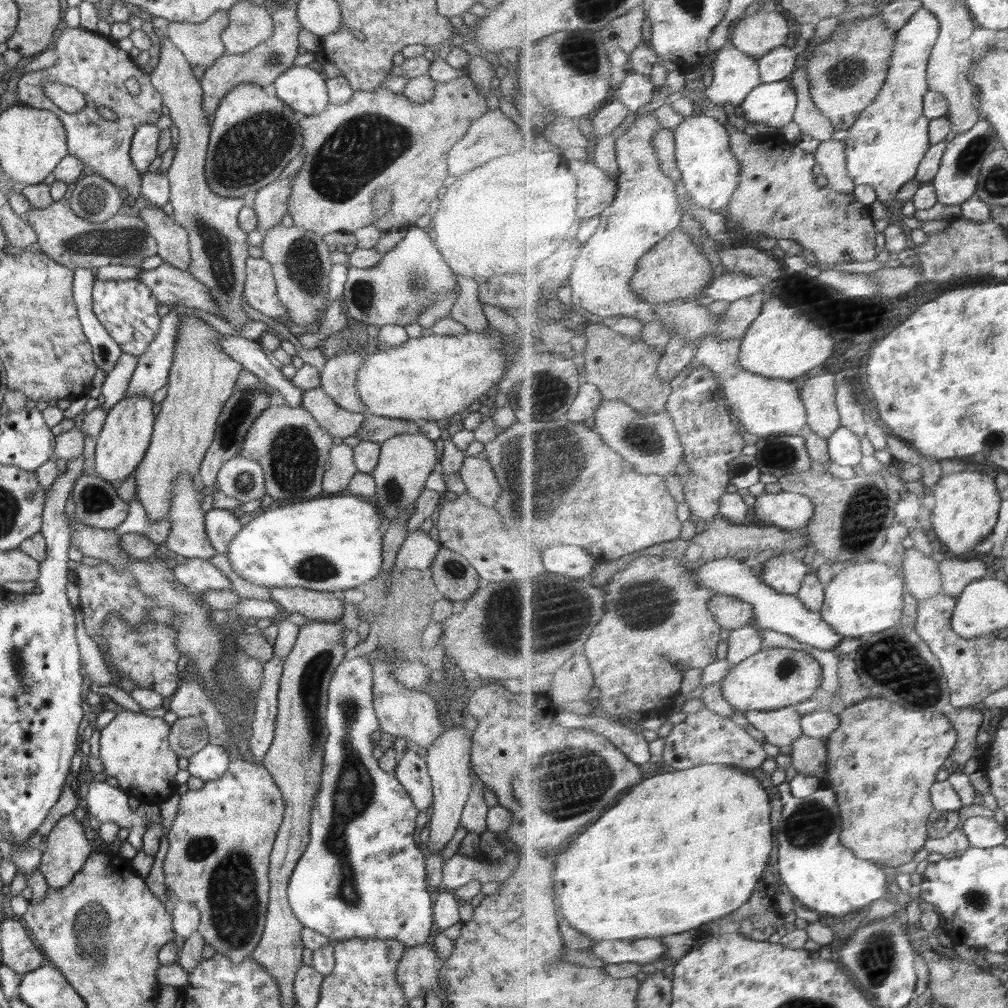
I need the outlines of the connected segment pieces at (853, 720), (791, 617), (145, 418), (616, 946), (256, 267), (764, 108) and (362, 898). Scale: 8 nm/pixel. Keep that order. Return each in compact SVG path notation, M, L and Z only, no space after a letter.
M870 696L847 707L838 716L840 726L826 740L829 773L824 785L838 792L844 823L843 844L858 857L876 862L880 867L886 866L894 873L901 866L910 864L932 838L928 828L930 816L936 809L932 789L939 782L940 768L951 758L952 751L959 743L959 729L940 709L910 710L882 697Z
M718 559L695 569L695 576L701 586L713 588L720 595L737 596L754 605L757 625L763 629L772 629L792 635L803 644L810 644L823 650L836 649L844 640L831 624L823 619L821 611L808 608L798 595L784 594L765 583L749 564L738 559Z
M125 395L123 400L107 412L102 431L96 440L95 464L92 473L115 485L119 485L128 478L138 468L150 445L154 420L152 398Z
M660 938L648 940L604 940L596 942L594 954L604 958L612 964L634 964L638 962L654 962L658 960L668 948L662 944Z
M248 257L246 261L246 280L243 290L243 296L246 302L262 312L266 316L274 319L284 317L287 308L280 302L275 287L275 278L272 272L271 264L264 260L264 257Z
M791 80L763 82L755 88L742 104L745 119L751 124L759 122L779 128L795 122L799 93Z
M358 656L350 659L342 659L338 668L334 671L328 687L327 707L325 714L325 728L328 729L328 736L324 745L323 769L321 772L321 783L318 792L313 800L310 811L310 842L304 855L298 859L298 863L290 876L287 888L287 898L294 912L296 919L306 928L310 928L327 936L331 942L345 941L351 938L358 939L394 939L405 947L415 947L421 944L427 944L434 918L432 911L432 900L430 888L426 884L426 872L424 872L424 849L414 841L414 832L416 832L416 815L419 810L414 806L409 794L399 783L399 780L393 775L384 772L378 764L378 759L372 755L372 749L375 745L372 742L372 734L379 729L379 720L377 719L373 707L373 672L372 665L369 663L369 657Z

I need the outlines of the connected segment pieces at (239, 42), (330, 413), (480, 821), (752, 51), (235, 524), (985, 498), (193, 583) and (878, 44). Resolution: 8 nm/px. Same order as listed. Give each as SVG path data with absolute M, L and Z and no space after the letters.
M250 1L238 2L228 11L228 15L229 24L221 35L226 54L246 54L272 38L272 18L264 5L252 4Z
M321 387L304 391L301 406L311 412L314 421L323 427L329 435L341 439L358 434L358 430L362 428L362 424L366 420L364 413L351 413L338 408L324 394Z
M473 776L471 791L459 822L466 828L468 833L473 832L483 837L486 836L487 810L489 809L484 802L483 792L485 789L486 786L483 784L483 781Z
M757 12L751 18L739 20L736 34L731 41L755 58L766 56L769 52L786 44L790 36L790 24L783 12Z
M212 509L205 513L205 529L210 544L220 554L227 554L228 545L240 532L245 518L238 511Z
M982 470L947 472L934 487L937 507L933 510L933 528L939 540L956 555L976 550L995 531L1003 508L1003 494L997 479Z
M188 558L184 564L177 564L173 570L177 581L196 592L207 590L232 591L232 583L209 559Z
M878 12L876 16L866 18L856 26L840 26L826 42L813 48L813 53L805 62L811 82L811 93L820 110L832 119L837 130L850 130L858 122L860 115L877 101L891 71L898 37L899 32L888 28L884 24L882 12Z

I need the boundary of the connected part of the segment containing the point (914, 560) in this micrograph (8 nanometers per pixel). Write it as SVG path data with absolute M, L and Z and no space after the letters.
M912 547L904 552L903 570L908 592L920 601L943 592L941 562Z

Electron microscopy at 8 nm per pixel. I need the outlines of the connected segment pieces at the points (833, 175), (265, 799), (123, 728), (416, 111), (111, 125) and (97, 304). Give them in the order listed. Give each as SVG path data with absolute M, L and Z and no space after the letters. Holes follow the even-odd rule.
M823 141L813 155L817 158L823 175L828 178L828 187L850 194L856 190L857 182L848 172L848 153L845 141Z
M232 755L232 761L229 763L226 772L218 780L209 780L198 790L188 791L180 797L178 813L172 823L172 827L166 830L165 836L168 840L168 852L164 859L164 883L169 890L172 890L180 901L186 901L194 905L200 912L200 921L197 931L202 935L205 944L215 948L215 952L227 956L234 964L240 964L244 958L251 956L257 947L265 929L267 918L267 907L269 904L269 860L273 850L274 840L276 839L278 829L283 821L285 811L285 802L280 789L275 784L271 774L264 768L260 762L244 761L240 756Z
M123 711L116 713L108 726L100 730L99 757L105 774L116 778L119 788L141 803L161 804L177 793L176 772L180 770L179 757L169 745L170 727L161 717Z
M462 75L461 77L456 77L454 80L449 80L445 83L437 83L433 98L422 104L412 102L409 98L406 98L403 93L394 94L384 85L384 83L381 83L381 85L372 92L366 90L354 91L351 99L344 104L332 104L329 102L327 107L320 114L306 116L299 113L297 117L300 126L302 127L304 138L304 148L302 148L302 150L306 150L306 154L304 154L306 158L304 158L302 168L300 168L300 171L293 178L287 204L287 214L292 216L293 225L319 234L321 237L329 232L336 232L338 230L354 233L359 228L368 225L376 227L380 232L388 231L391 228L394 228L394 226L407 228L414 225L420 216L428 213L430 202L437 198L436 195L438 194L438 190L442 188L444 180L449 176L448 170L446 170L449 150L464 136L464 134L466 134L466 130L470 128L472 120L478 120L478 118L480 118L480 116L482 116L482 114L488 109L485 98L476 90L469 75ZM378 188L388 188L388 190L392 192L392 196L394 196L394 204L392 204L392 208L390 208L382 218L375 216L372 206L372 195L375 193L375 190L378 190Z
M63 26L54 39L51 48L56 51L58 61L48 68L34 70L23 74L17 85L17 99L29 107L53 112L64 125L68 155L79 158L84 165L90 166L94 173L103 176L106 180L109 180L112 184L116 185L118 189L125 188L128 191L128 194L132 196L132 199L135 199L135 201L138 201L140 204L144 201L143 194L140 192L142 174L137 172L134 169L134 166L132 166L129 150L136 129L141 124L156 124L161 115L165 113L162 95L156 88L154 88L154 86L152 86L151 76L142 72L142 68L137 66L133 59L134 54L126 53L123 49L118 47L118 44L114 42L114 40L111 40L108 37L104 37L98 33L94 34L86 32L86 30L83 30L80 27L69 28ZM128 78L136 78L136 80L138 80L140 86L140 93L138 95L132 95L126 90L124 82L126 82ZM49 82L59 82L60 84L77 88L85 96L86 106L80 110L80 112L72 114L64 112L44 94L42 85ZM100 106L110 108L110 110L116 114L116 120L104 119L98 113L98 108L100 108Z
M97 278L92 287L92 310L102 326L110 333L110 336L120 345L123 352L140 357L146 352L148 346L158 332L161 317L158 315L158 301L154 298L152 291L142 284L138 279L128 280L104 280Z

